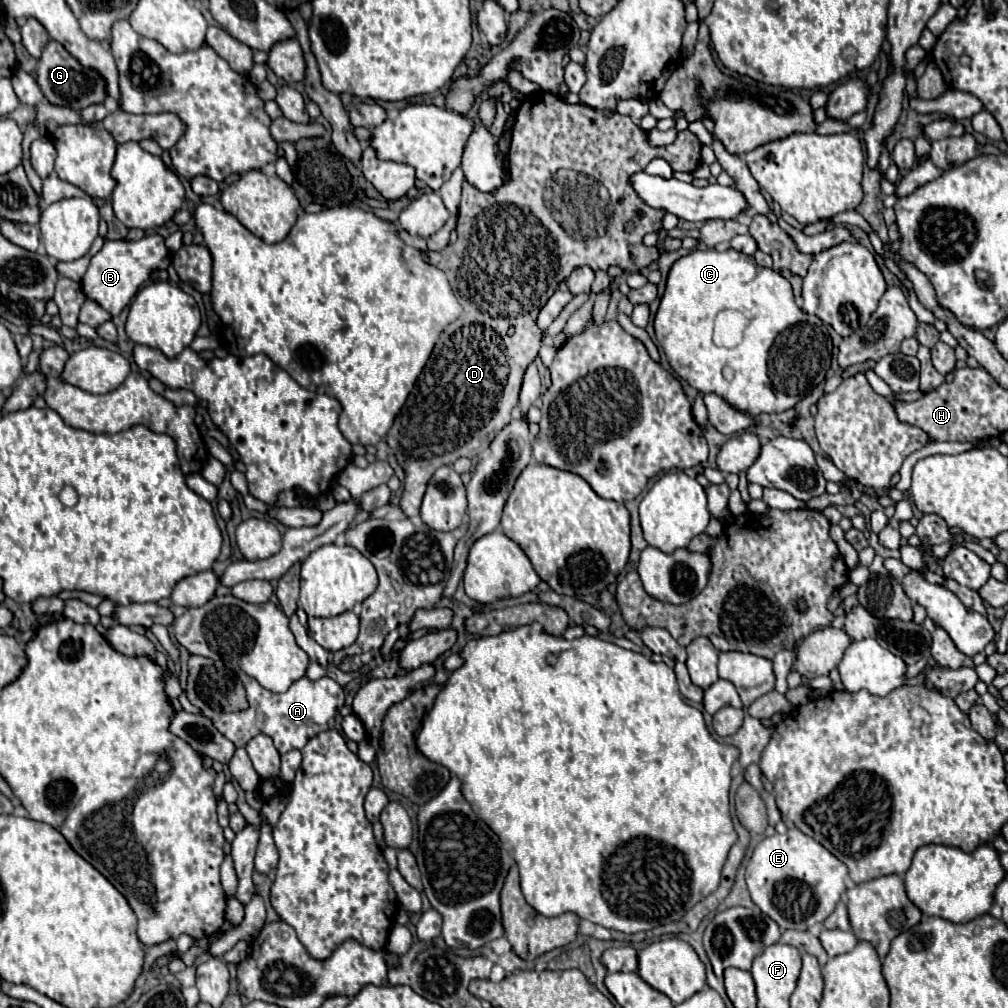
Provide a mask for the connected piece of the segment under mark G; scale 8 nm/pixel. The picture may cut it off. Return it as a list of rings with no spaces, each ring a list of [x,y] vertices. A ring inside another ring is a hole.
[[[50,40],[42,52],[42,58],[38,62],[36,70],[36,82],[44,94],[44,98],[54,104],[54,106],[68,106],[74,110],[84,110],[92,104],[104,104],[108,90],[106,90],[106,80],[102,78],[100,72],[94,68],[82,66],[60,42]]]

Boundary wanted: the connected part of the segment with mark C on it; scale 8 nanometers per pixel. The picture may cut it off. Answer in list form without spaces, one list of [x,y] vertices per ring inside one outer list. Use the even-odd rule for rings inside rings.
[[[692,250],[674,262],[668,274],[666,292],[660,300],[660,308],[654,320],[656,338],[674,368],[674,372],[684,378],[698,392],[714,392],[728,400],[734,408],[748,412],[750,416],[758,416],[764,412],[784,412],[794,408],[806,394],[812,392],[816,384],[820,384],[830,368],[830,342],[824,326],[822,336],[822,320],[810,314],[804,314],[792,294],[790,282],[770,268],[762,268],[754,262],[752,256],[746,256],[738,250]],[[720,310],[740,310],[748,318],[748,328],[744,332],[744,340],[736,348],[716,346],[712,340],[714,318]]]

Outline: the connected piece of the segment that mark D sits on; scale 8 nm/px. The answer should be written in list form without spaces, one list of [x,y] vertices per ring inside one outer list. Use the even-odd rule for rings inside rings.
[[[538,90],[522,100],[516,112],[508,152],[510,182],[504,182],[494,194],[478,192],[464,182],[456,226],[458,240],[440,252],[428,252],[430,264],[448,276],[464,314],[460,314],[460,318],[448,324],[440,334],[430,360],[406,400],[408,408],[396,416],[386,438],[406,472],[400,508],[408,518],[420,512],[428,480],[440,466],[454,464],[454,460],[462,456],[480,456],[492,444],[494,436],[510,422],[510,412],[518,404],[524,368],[538,356],[542,344],[542,330],[536,326],[536,312],[544,306],[544,300],[556,292],[558,284],[578,266],[590,266],[592,270],[620,266],[622,270],[638,272],[658,260],[660,250],[656,246],[644,246],[642,238],[648,232],[662,228],[666,210],[650,208],[632,190],[630,176],[642,172],[654,156],[664,158],[674,172],[692,174],[702,162],[700,148],[700,140],[690,130],[678,132],[676,140],[668,146],[650,146],[648,132],[636,126],[630,116],[622,116],[608,108],[596,110],[586,104],[568,104],[552,92]],[[510,206],[532,214],[534,218],[510,218]],[[636,210],[642,210],[644,218],[636,218]],[[552,216],[564,230],[552,230]],[[626,222],[632,222],[630,232],[624,228]],[[508,326],[516,328],[512,338],[506,336]],[[486,332],[490,332],[494,340],[500,340],[500,352],[486,352]]]

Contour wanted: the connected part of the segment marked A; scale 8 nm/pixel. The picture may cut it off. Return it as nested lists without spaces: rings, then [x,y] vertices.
[[[190,656],[184,692],[202,716],[210,718],[236,748],[246,746],[246,742],[256,734],[268,734],[280,754],[294,748],[302,750],[316,732],[334,728],[336,710],[344,704],[344,690],[328,676],[316,682],[302,676],[284,694],[276,694],[262,688],[240,668],[226,666],[224,662],[214,662],[204,656]]]

